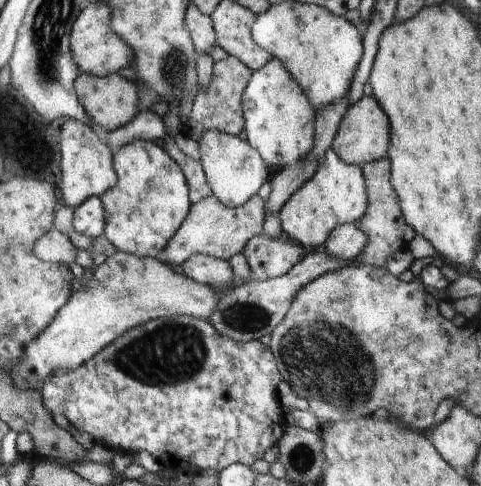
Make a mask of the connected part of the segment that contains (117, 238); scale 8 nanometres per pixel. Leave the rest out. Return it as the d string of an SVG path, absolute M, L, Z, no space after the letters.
M153 141L130 142L122 146L112 159L115 172L118 174L117 184L100 197L93 195L74 208L72 220L74 229L93 239L104 234L119 251L138 257L159 258L189 212L192 202L188 195L186 178L167 151Z

